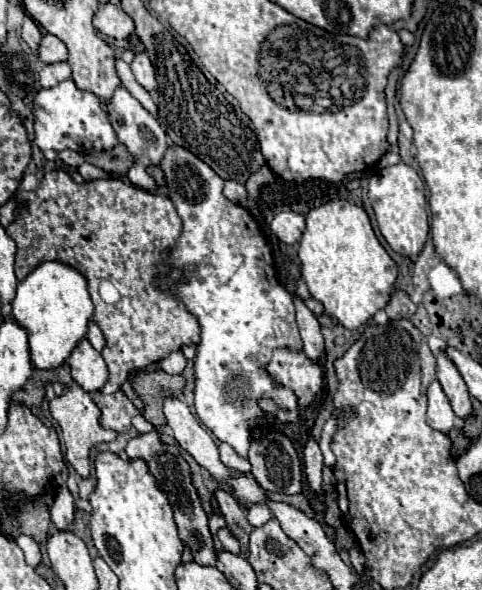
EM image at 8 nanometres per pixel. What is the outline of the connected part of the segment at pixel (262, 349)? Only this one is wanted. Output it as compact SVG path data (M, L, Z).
M170 146L160 168L166 172L170 200L176 204L176 210L184 226L168 258L172 264L182 268L186 276L186 280L176 284L176 294L182 298L186 308L198 318L202 330L194 362L196 414L220 442L226 442L236 450L238 456L246 458L248 446L254 440L256 430L266 428L272 422L272 416L264 414L256 404L260 396L270 396L286 410L298 408L296 396L288 388L274 386L264 372L264 364L270 362L274 348L288 346L292 350L300 350L302 346L294 316L292 294L286 292L286 288L278 278L272 258L272 248L266 242L264 232L260 230L260 226L246 208L230 202L222 194L222 178L208 164L204 164L198 156L180 146Z

